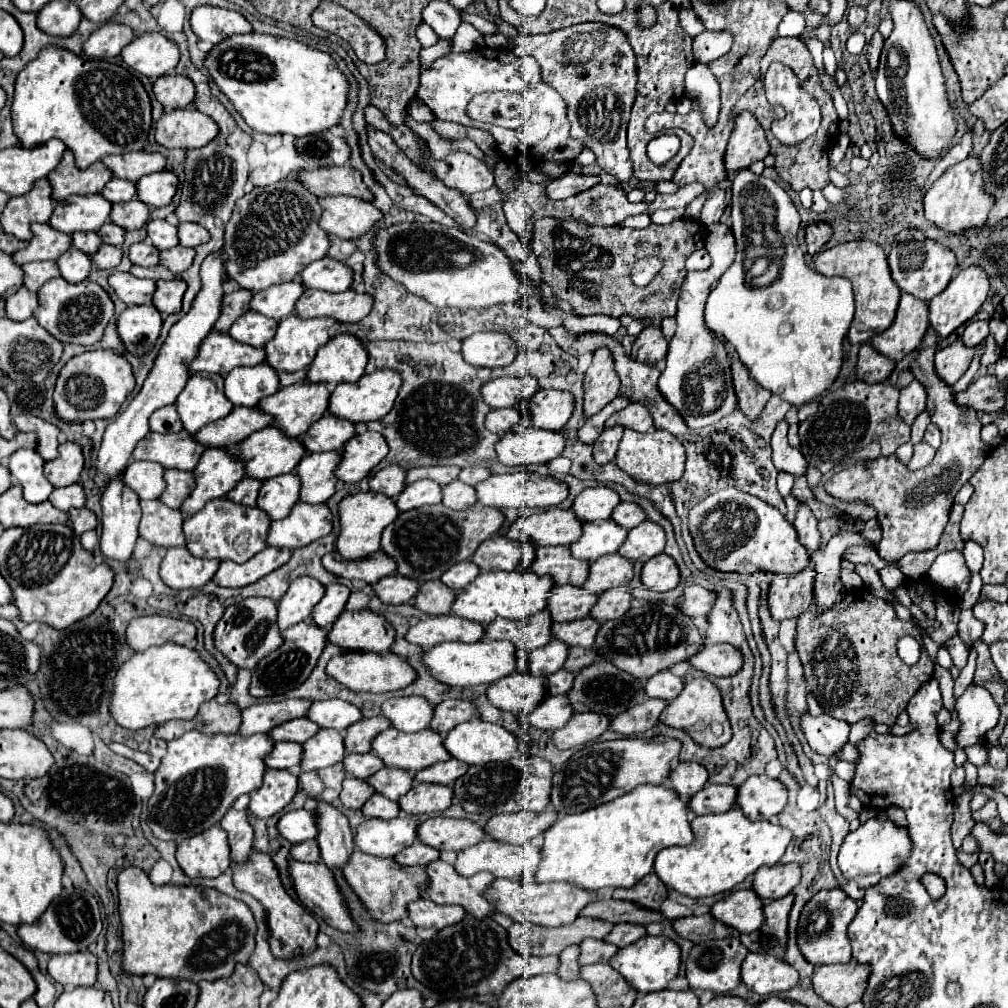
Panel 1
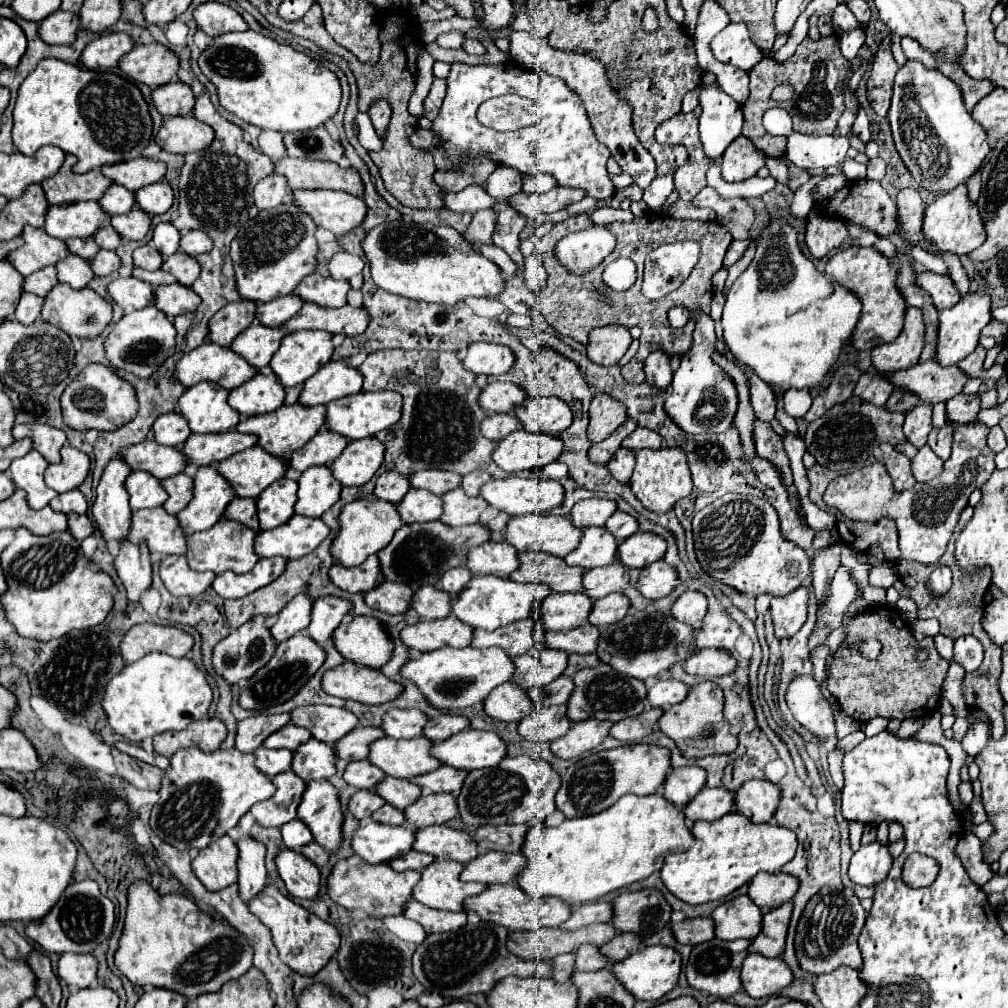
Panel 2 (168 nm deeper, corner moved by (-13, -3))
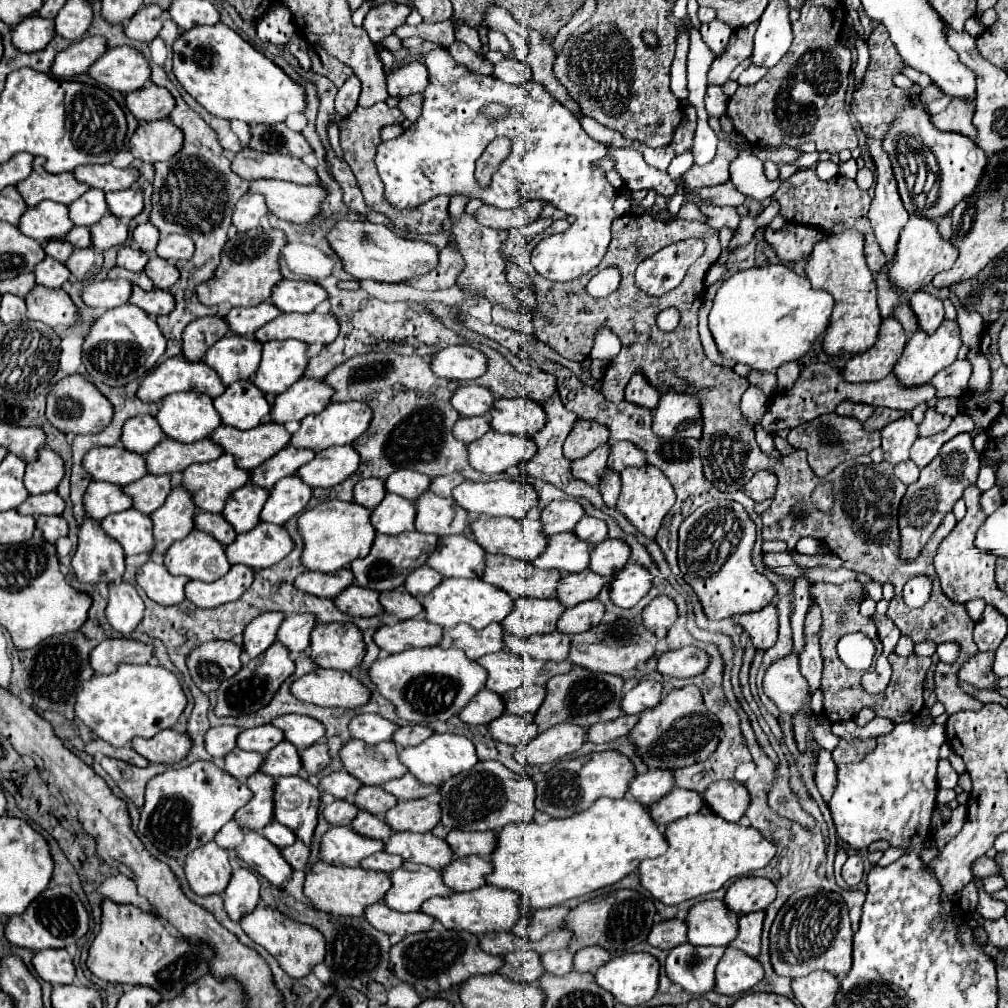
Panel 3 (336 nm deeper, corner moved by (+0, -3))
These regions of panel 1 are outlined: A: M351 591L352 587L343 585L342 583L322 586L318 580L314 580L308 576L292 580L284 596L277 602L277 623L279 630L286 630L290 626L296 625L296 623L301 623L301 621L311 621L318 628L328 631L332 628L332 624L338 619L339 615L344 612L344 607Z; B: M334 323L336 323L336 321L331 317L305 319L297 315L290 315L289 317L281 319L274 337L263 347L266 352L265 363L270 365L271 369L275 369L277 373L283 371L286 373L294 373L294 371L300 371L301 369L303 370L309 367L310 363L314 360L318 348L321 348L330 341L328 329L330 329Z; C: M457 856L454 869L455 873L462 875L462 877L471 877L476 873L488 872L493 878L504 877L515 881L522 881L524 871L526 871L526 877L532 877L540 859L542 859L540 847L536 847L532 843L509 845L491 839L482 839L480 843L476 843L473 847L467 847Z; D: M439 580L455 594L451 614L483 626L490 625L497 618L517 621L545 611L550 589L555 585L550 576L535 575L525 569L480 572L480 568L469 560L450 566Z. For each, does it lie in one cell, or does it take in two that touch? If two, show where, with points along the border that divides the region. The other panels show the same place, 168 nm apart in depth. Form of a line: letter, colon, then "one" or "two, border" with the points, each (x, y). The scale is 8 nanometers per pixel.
A: two, border (325, 586), (322, 590), (322, 595), (310, 610), (310, 620)
B: one
C: one
D: two, border (481, 572), (468, 583), (455, 594)

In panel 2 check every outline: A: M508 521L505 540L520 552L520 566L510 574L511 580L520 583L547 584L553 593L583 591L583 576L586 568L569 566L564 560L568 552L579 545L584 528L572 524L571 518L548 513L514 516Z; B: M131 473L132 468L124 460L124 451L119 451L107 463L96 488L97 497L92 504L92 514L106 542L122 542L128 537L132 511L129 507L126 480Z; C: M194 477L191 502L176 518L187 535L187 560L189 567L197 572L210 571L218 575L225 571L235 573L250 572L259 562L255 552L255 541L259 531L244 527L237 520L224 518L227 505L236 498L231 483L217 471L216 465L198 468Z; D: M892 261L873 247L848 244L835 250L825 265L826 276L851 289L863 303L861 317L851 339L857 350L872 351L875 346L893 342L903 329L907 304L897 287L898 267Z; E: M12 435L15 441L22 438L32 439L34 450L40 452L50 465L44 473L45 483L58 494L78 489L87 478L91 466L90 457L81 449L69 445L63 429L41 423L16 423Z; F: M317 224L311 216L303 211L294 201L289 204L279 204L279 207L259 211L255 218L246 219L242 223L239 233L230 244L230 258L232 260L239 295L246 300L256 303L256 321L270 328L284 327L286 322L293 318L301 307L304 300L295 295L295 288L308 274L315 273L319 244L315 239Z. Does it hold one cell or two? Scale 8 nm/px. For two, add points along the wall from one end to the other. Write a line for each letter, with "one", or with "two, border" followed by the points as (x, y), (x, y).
A: two, border (520, 553), (546, 551), (563, 557)
B: one
C: two, border (223, 517), (207, 529), (194, 531), (187, 535)
D: one
E: two, border (67, 442), (60, 450), (58, 462), (49, 464)
F: two, border (293, 293), (286, 293), (258, 303)

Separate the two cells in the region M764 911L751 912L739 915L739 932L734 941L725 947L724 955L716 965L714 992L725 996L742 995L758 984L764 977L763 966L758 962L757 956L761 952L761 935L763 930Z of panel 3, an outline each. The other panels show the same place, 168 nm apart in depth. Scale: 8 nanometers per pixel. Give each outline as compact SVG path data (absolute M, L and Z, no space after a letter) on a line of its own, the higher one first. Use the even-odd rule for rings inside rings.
M764 911L739 915L739 932L729 946L737 948L752 958L757 958L761 952L761 935L763 930Z
M728 946L716 965L714 992L730 997L742 995L763 977L764 969L757 958Z

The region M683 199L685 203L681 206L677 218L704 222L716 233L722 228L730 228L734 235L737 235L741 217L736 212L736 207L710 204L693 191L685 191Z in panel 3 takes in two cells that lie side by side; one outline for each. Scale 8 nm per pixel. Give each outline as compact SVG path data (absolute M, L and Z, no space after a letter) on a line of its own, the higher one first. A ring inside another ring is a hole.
M685 191L683 199L685 199L685 202L696 204L698 210L706 216L705 224L714 232L719 233L722 228L730 228L734 235L737 235L741 217L736 212L736 207L710 204L693 191Z
M685 202L681 206L677 218L682 218L683 220L696 220L704 223L706 222L706 216L698 210L696 204L692 204L691 202Z

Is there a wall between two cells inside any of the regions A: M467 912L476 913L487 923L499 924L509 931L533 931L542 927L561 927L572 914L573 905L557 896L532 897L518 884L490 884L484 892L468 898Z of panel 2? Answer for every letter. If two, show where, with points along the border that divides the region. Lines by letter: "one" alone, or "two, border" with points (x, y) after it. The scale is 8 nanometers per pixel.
A: one

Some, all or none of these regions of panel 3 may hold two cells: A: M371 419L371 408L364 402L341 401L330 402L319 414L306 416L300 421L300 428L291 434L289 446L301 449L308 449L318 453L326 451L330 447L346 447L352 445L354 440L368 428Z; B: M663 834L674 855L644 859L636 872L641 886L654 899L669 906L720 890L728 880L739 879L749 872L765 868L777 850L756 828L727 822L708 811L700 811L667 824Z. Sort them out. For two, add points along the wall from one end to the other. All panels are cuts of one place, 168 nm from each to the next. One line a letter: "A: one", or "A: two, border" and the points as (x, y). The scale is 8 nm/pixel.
A: one
B: one

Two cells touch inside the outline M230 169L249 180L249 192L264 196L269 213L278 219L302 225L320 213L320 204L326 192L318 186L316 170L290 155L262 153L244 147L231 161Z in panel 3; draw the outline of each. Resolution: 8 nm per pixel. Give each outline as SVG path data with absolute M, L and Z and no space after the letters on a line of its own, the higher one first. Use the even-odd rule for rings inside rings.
M244 147L231 161L230 169L243 180L261 178L295 182L298 185L318 185L316 170L290 155L262 153Z
M261 178L249 181L249 192L264 196L269 213L278 219L302 225L320 213L326 192L318 185Z

